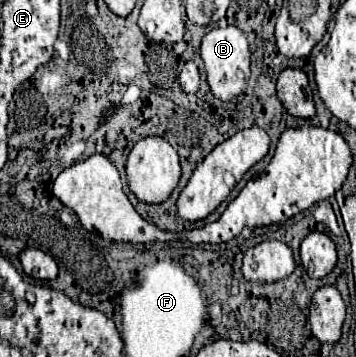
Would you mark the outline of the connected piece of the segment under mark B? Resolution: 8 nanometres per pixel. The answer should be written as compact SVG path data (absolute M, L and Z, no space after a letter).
M228 25L224 29L220 27L210 29L202 39L200 55L202 55L206 79L214 97L218 97L220 101L230 101L242 93L250 77L250 49L248 49L246 35L238 27Z

